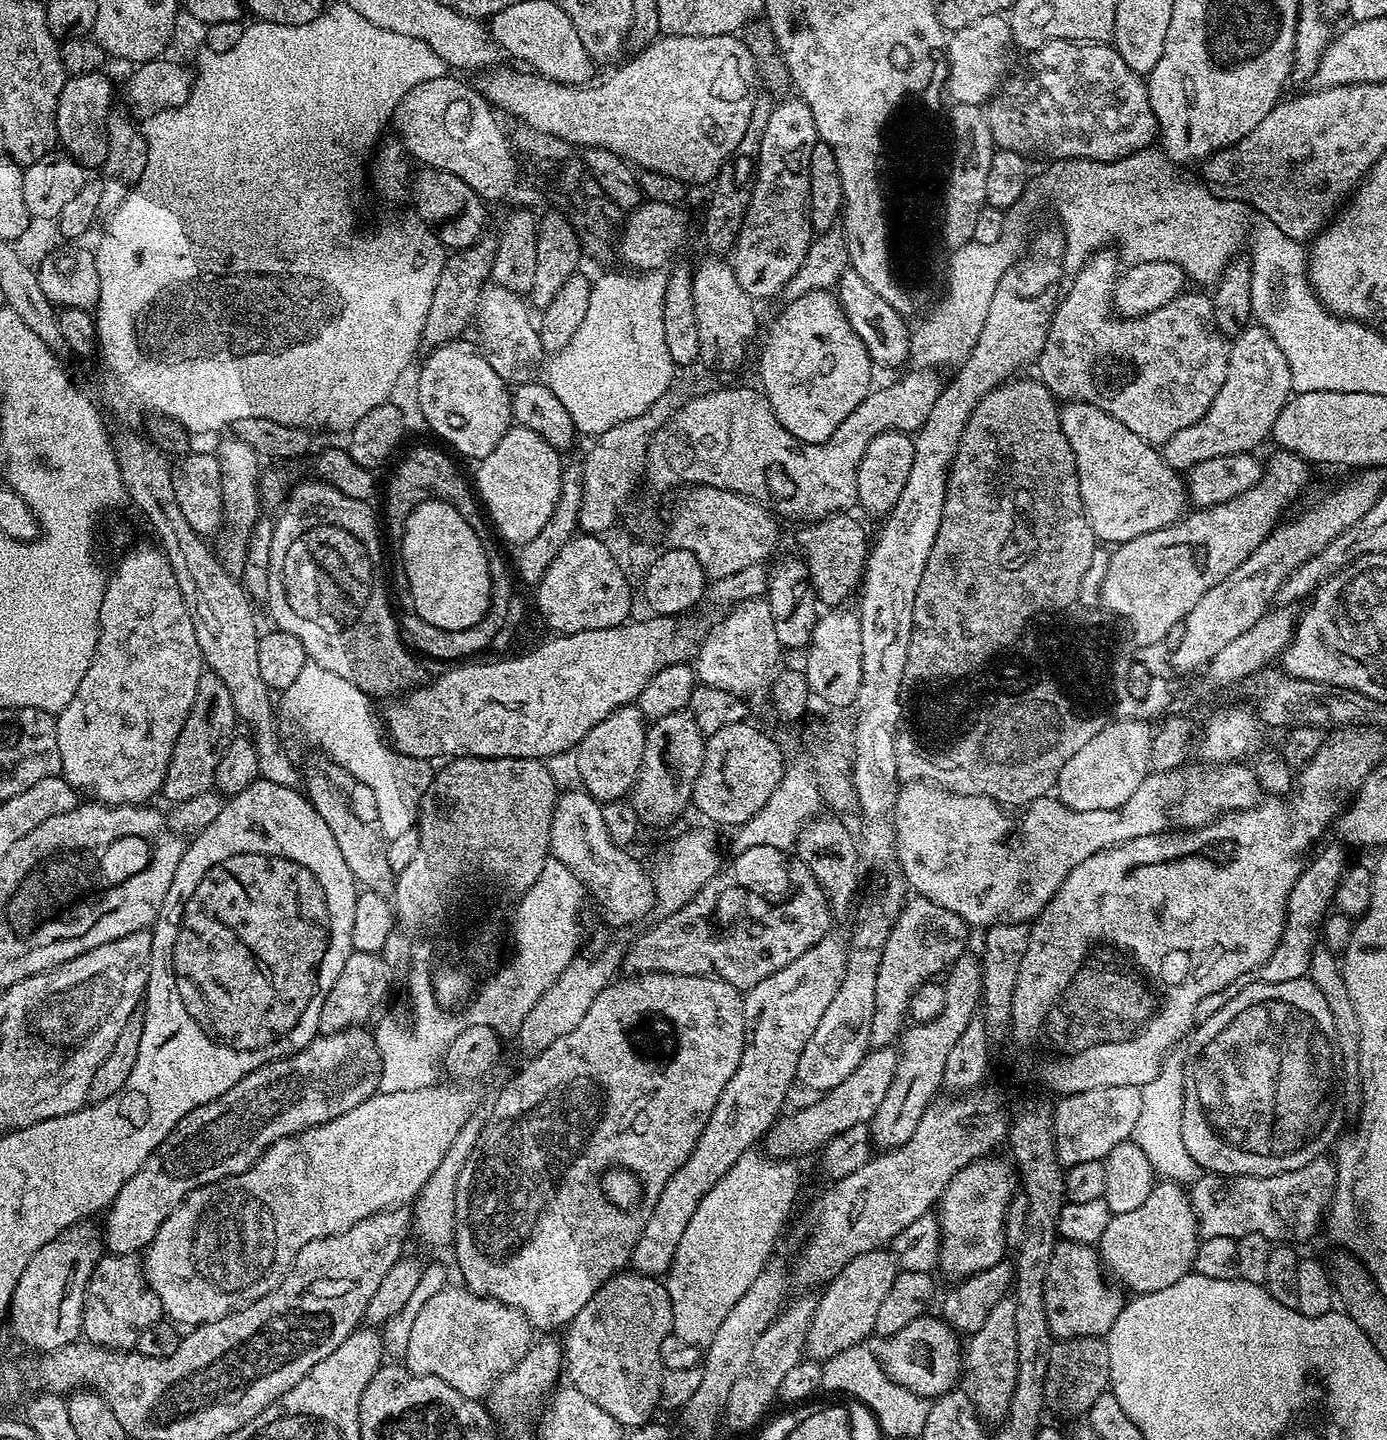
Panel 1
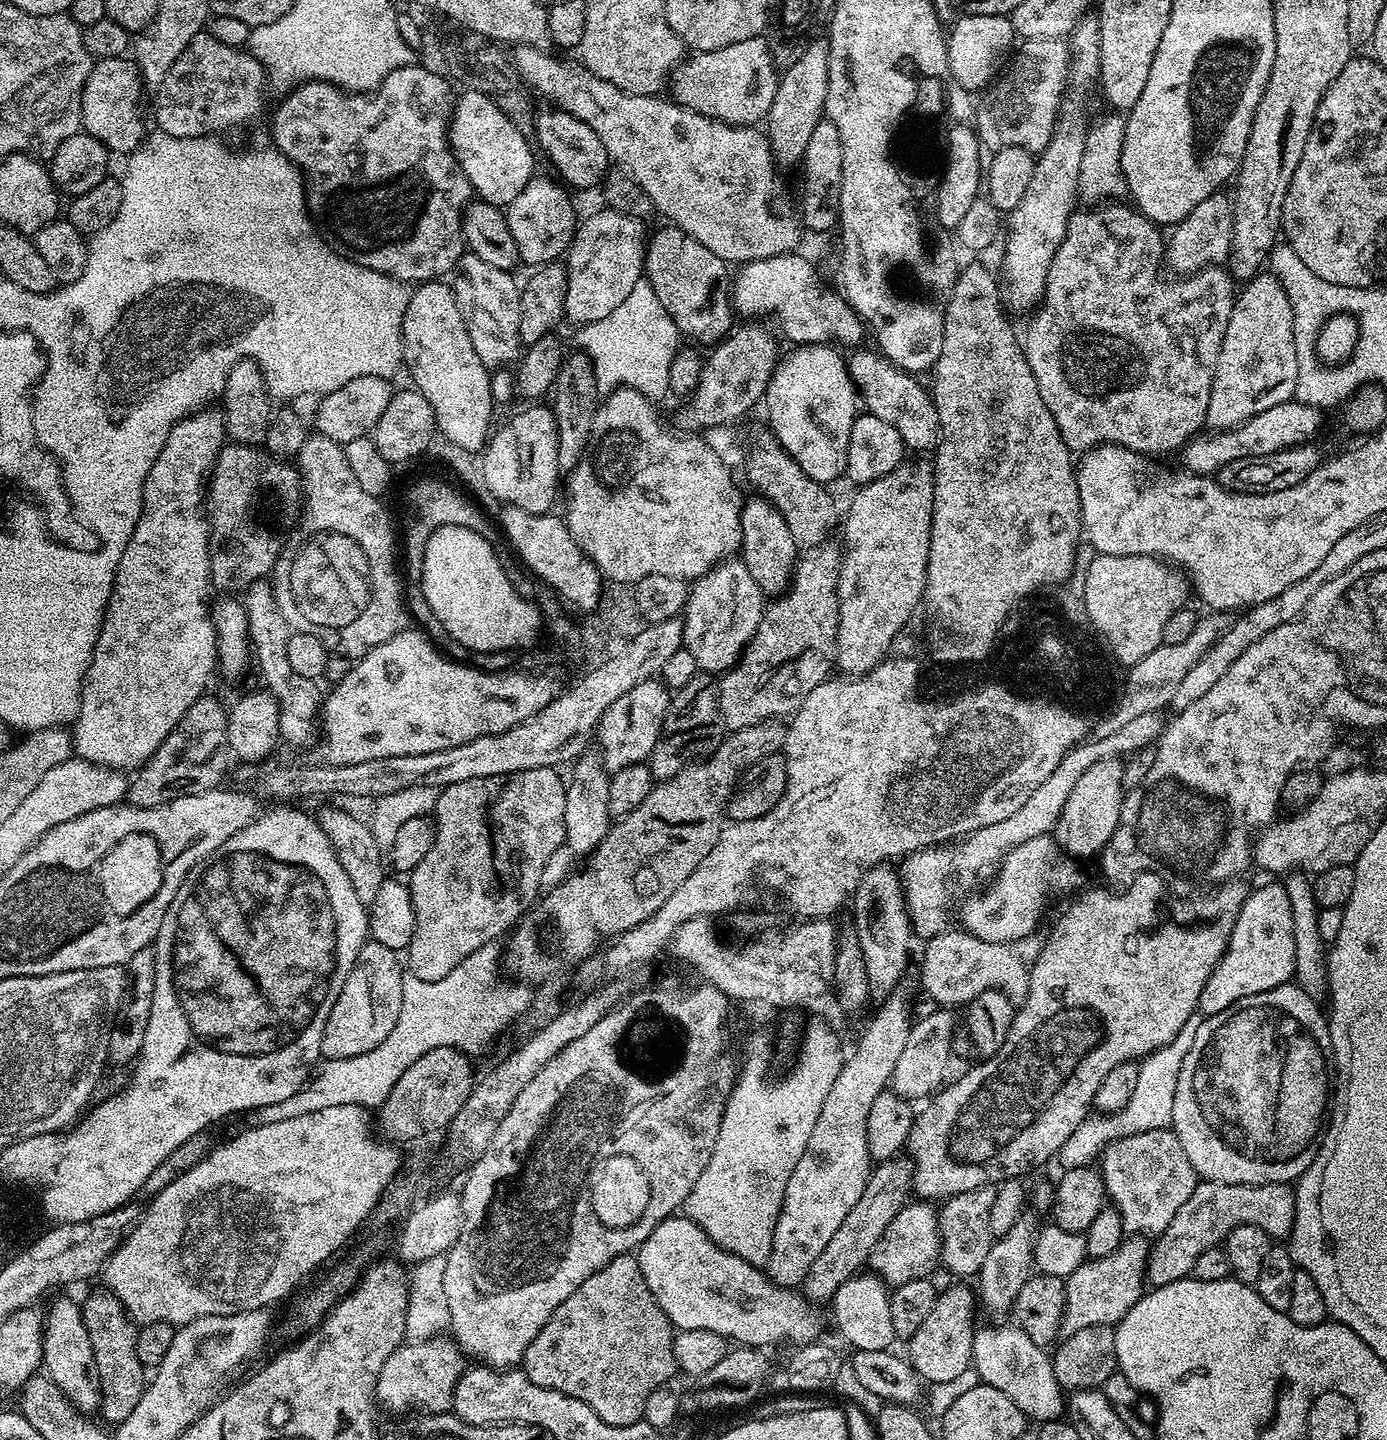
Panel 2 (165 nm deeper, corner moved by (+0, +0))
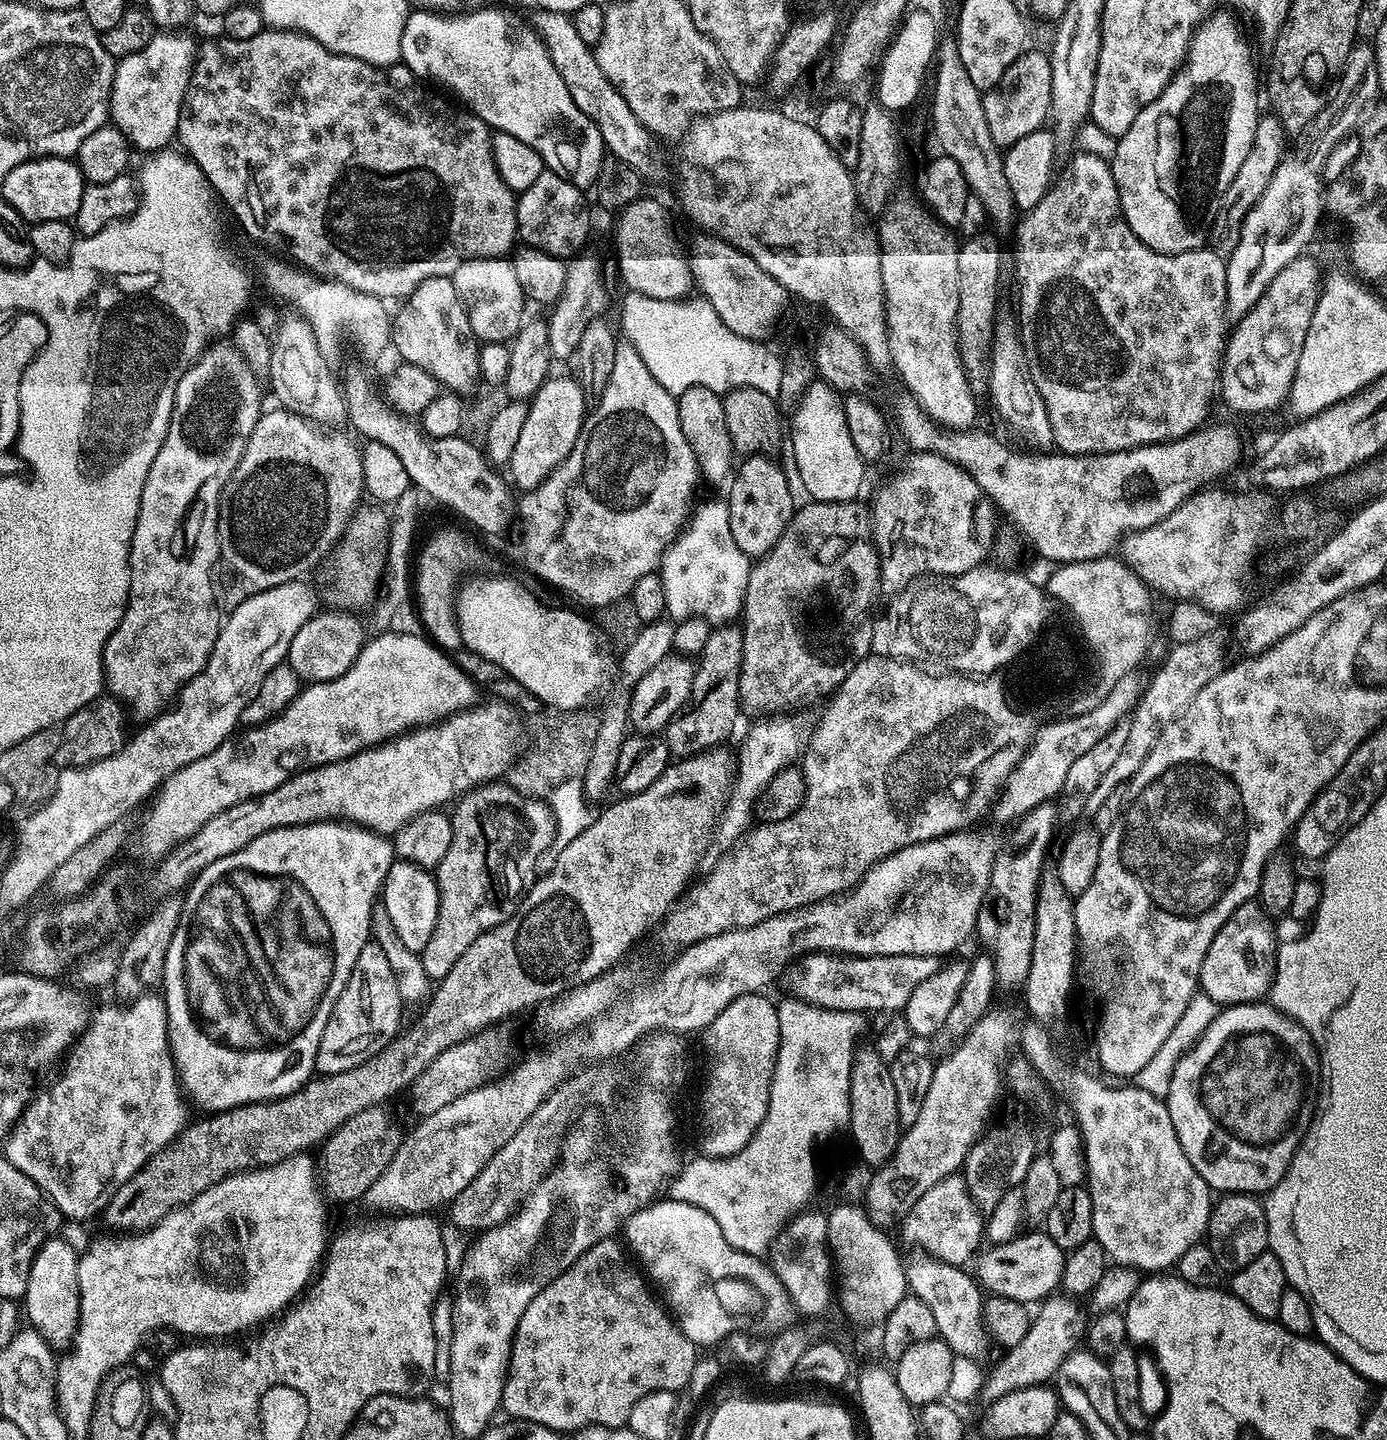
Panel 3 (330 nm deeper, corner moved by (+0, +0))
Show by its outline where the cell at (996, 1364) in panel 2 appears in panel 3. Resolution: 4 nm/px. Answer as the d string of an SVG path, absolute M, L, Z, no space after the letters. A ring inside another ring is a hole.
M927 1254L919 1258L921 1260L907 1265L907 1291L922 1298L922 1302L934 1310L938 1336L952 1348L955 1355L979 1361L980 1356L987 1354L988 1342L990 1344L990 1333L984 1326L981 1285L969 1273L968 1277L963 1267L933 1260Z

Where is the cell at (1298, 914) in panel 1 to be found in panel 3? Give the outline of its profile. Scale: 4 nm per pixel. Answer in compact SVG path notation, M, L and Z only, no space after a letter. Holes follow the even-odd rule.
M1259 903L1254 908L1245 908L1244 905L1238 908L1240 912L1234 910L1214 942L1210 942L1210 950L1204 955L1200 967L1199 991L1217 1006L1263 1001L1271 993L1272 977L1276 975L1278 936L1276 932L1268 936L1273 921L1256 924L1256 916L1264 910ZM1256 928L1260 928L1260 932L1256 932Z

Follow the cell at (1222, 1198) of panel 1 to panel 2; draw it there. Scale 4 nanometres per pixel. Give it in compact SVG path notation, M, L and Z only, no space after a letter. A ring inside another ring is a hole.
M1201 1179L1164 1232L1155 1237L1146 1265L1147 1283L1152 1288L1161 1288L1185 1279L1194 1262L1198 1262L1198 1254L1202 1254L1202 1250L1223 1245L1227 1236L1243 1224L1266 1230L1270 1238L1287 1237L1291 1233L1295 1213L1296 1193L1288 1184L1227 1184Z

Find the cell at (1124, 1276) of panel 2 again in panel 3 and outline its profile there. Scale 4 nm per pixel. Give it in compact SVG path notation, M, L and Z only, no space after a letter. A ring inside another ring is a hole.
M1053 1294L1043 1301L1035 1309L1037 1312L1034 1312L1032 1324L1026 1330L1026 1338L1022 1338L1018 1346L1007 1349L1003 1353L1004 1360L998 1361L992 1372L990 1370L985 1375L979 1399L991 1402L1019 1388L1047 1385L1062 1362L1066 1362L1068 1355L1077 1351L1078 1345L1085 1339L1086 1318L1084 1320L1084 1312L1076 1304L1079 1303L1067 1294Z

